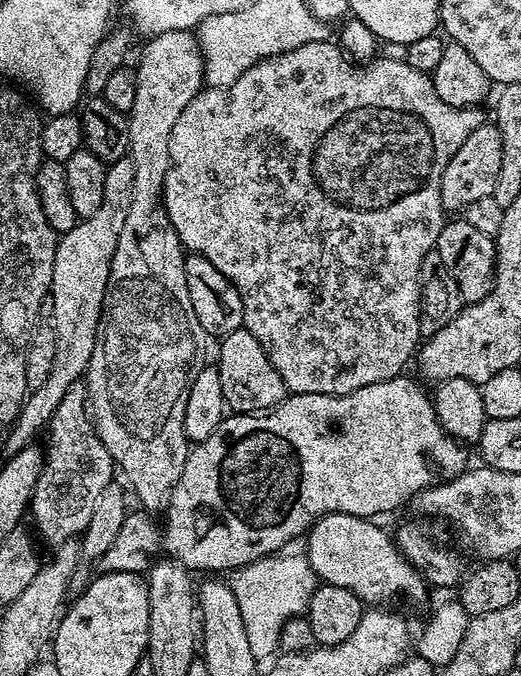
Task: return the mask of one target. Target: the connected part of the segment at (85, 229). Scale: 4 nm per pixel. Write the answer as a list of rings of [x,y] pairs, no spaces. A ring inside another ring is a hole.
[[[125,158],[107,165],[106,187],[102,189],[102,206],[90,214],[85,220],[77,219],[74,230],[63,233],[56,241],[54,254],[54,274],[52,275],[52,291],[50,293],[50,308],[52,304],[52,321],[50,327],[54,334],[54,363],[50,375],[42,386],[31,389],[24,398],[20,416],[7,429],[8,437],[4,440],[5,457],[18,454],[27,444],[33,443],[38,432],[43,433],[48,423],[54,418],[54,410],[58,410],[58,402],[66,398],[72,388],[77,387],[85,379],[90,366],[90,354],[94,354],[94,338],[98,338],[98,322],[102,314],[102,302],[106,294],[106,286],[110,278],[110,262],[114,258],[114,246],[118,246],[118,234],[122,234],[122,226],[126,222],[126,214],[130,214],[130,198],[134,194],[134,166]]]

